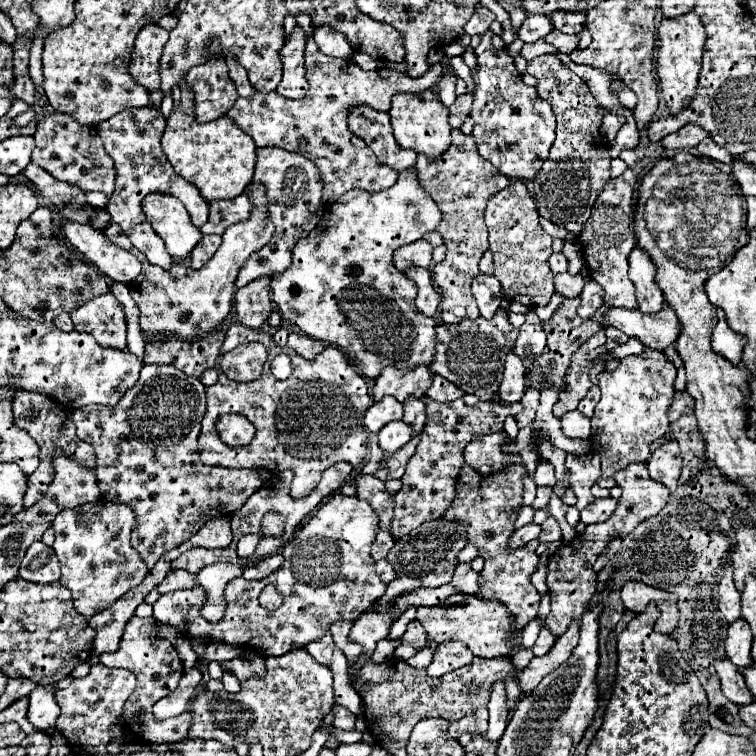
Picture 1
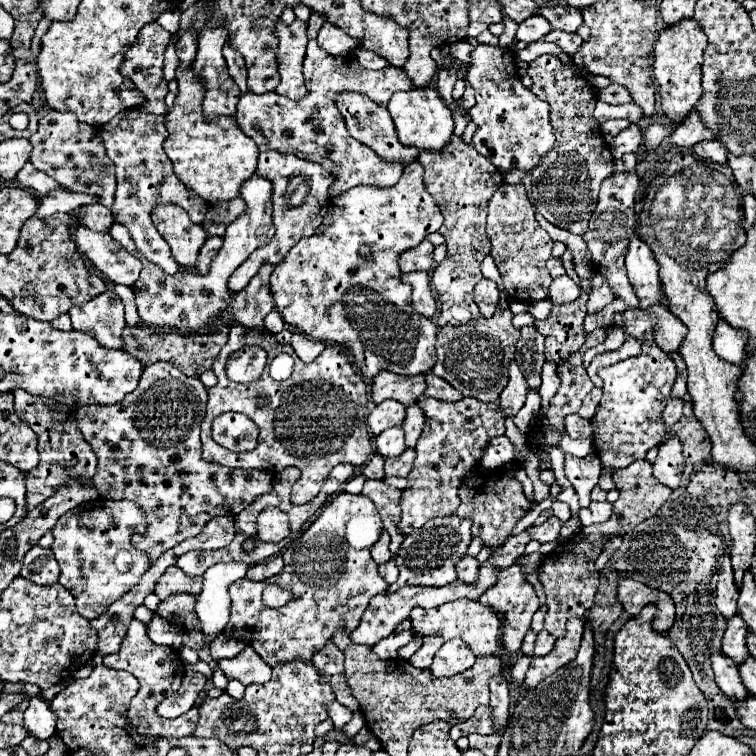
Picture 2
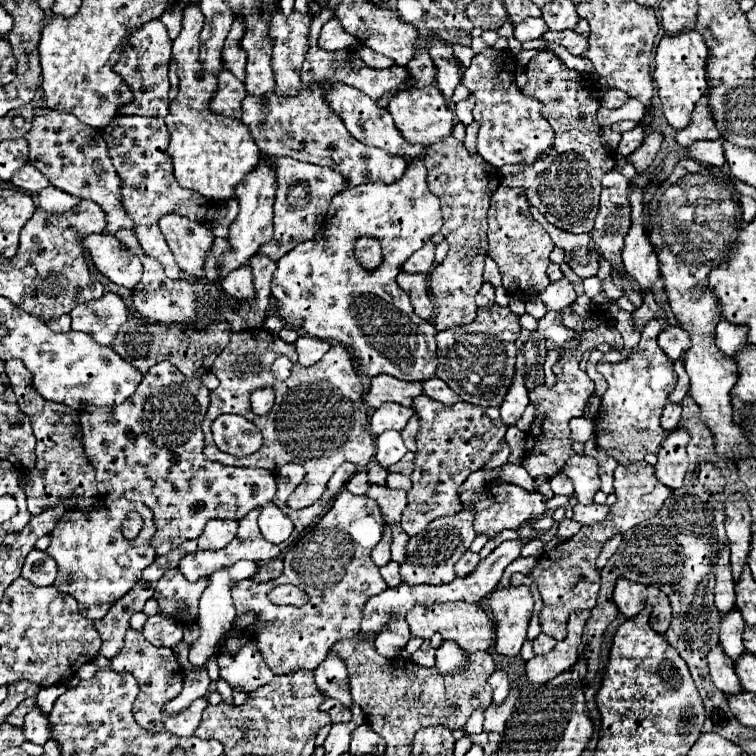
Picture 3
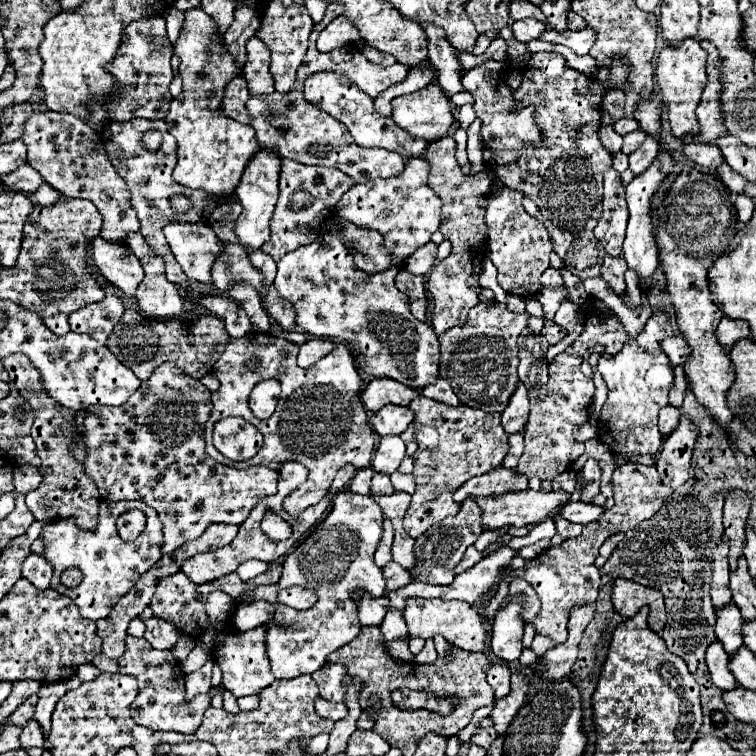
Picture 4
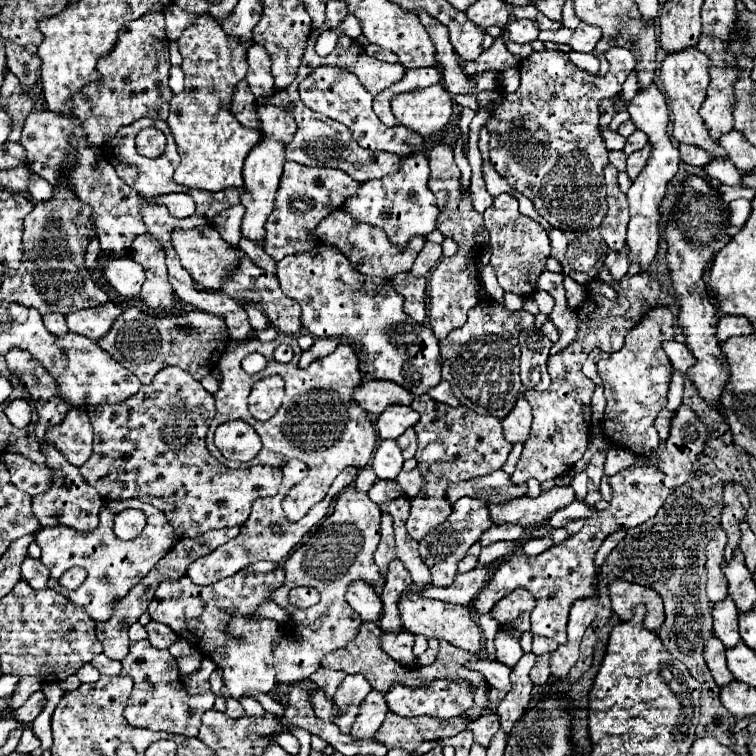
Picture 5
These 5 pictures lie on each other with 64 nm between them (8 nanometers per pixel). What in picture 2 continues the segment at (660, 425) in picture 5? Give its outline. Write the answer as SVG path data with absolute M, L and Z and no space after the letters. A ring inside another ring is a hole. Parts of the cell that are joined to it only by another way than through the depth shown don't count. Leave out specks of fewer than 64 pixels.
M672 398L672 400L666 404L663 419L667 426L672 426L680 420L682 417L682 406L684 406L684 400L678 400L678 398Z

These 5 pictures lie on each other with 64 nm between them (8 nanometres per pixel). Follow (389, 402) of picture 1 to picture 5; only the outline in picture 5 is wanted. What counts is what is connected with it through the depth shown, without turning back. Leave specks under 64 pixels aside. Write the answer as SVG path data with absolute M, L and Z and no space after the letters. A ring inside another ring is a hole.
M388 406L380 414L376 428L378 428L378 434L382 440L398 438L408 428L412 428L418 420L420 420L420 414L414 412L412 406Z

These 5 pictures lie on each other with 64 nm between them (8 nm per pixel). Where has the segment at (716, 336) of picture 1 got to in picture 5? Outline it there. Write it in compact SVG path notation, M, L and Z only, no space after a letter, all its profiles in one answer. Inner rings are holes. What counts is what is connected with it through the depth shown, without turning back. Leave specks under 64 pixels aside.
M722 316L718 322L718 340L724 342L732 336L748 336L752 334L754 328L748 318L738 318L738 316Z

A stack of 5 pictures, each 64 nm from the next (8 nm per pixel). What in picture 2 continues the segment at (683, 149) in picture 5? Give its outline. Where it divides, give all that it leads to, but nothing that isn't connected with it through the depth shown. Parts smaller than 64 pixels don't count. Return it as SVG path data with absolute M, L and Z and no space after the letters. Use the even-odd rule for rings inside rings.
M704 140L704 142L698 142L694 148L694 154L702 160L710 160L710 162L716 162L716 164L726 164L728 160L728 150L724 148L724 144L720 144L718 140Z

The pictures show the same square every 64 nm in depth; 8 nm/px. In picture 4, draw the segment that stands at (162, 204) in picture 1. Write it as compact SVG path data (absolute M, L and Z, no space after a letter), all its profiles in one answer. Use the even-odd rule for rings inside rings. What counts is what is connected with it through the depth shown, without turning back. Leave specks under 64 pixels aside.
M170 222L168 226L164 226L164 234L186 276L196 282L210 284L212 266L224 248L224 244L216 238L214 230L204 222L202 224Z

